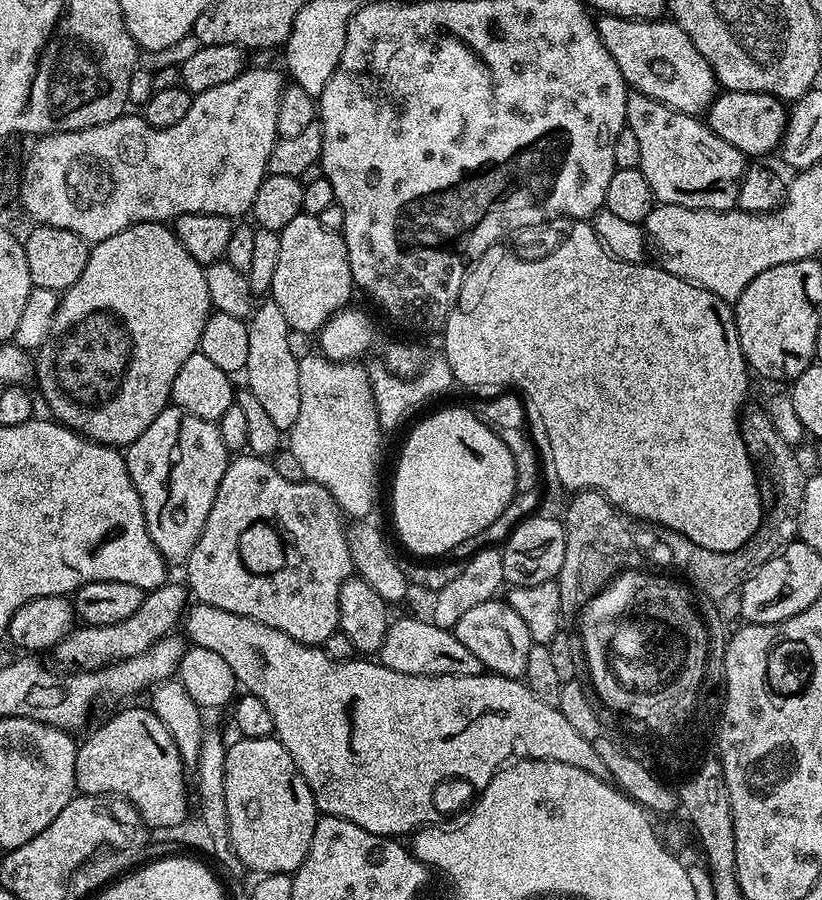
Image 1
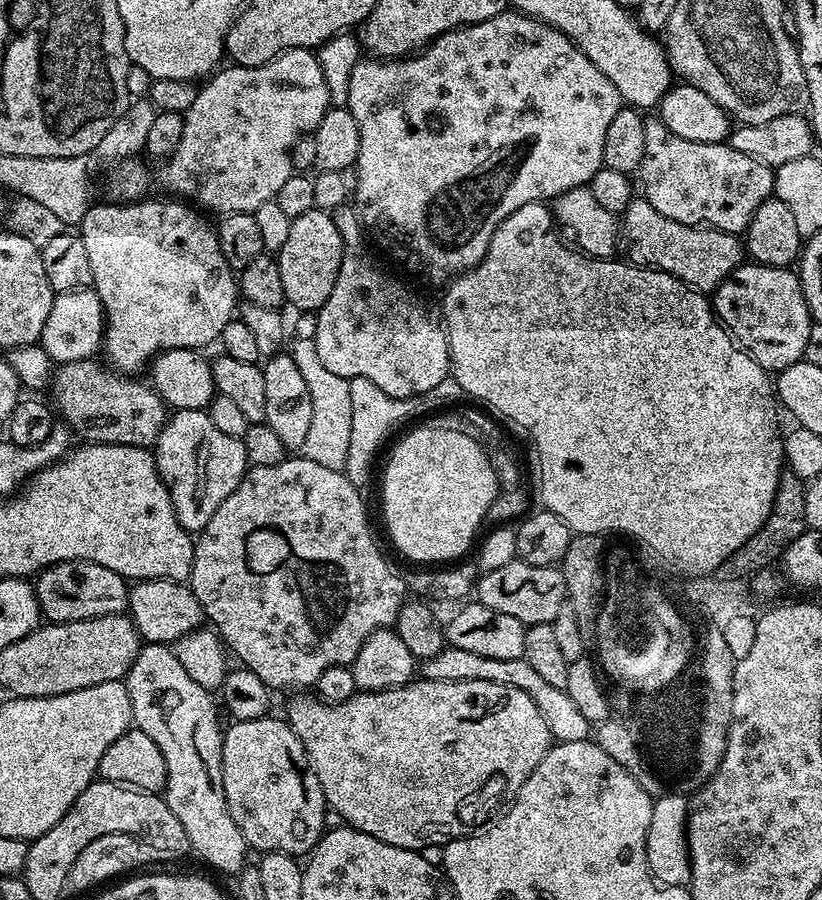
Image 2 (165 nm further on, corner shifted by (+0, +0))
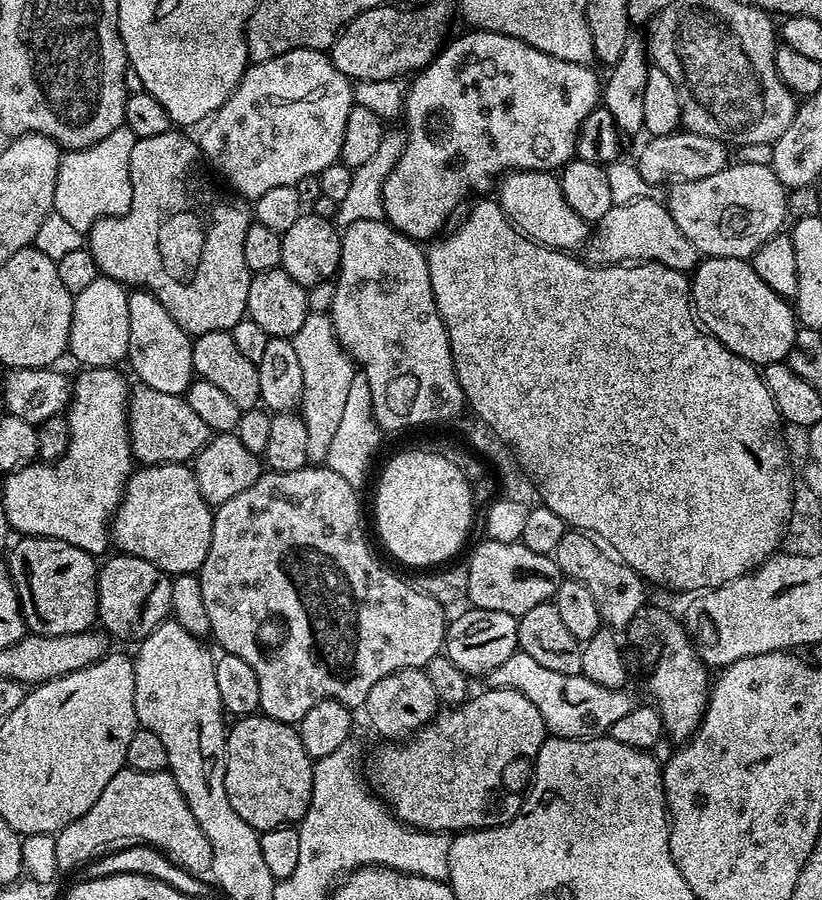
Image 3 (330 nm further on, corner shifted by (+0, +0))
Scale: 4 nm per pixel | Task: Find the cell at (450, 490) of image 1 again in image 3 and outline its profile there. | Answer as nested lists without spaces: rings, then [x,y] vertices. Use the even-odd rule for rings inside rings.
[[[416,448],[413,452],[400,452],[390,457],[376,484],[376,528],[380,531],[380,540],[394,559],[420,568],[416,570],[440,566],[453,559],[451,556],[463,546],[472,528],[472,508],[472,487],[466,482],[462,470],[458,470],[447,455],[439,456],[436,452]]]

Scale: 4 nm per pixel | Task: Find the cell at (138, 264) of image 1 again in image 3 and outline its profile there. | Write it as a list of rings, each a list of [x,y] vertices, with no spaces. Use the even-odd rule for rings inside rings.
[[[169,130],[166,134],[158,134],[155,138],[142,138],[137,140],[134,150],[130,150],[130,186],[132,187],[132,205],[124,216],[111,216],[97,220],[96,225],[86,234],[86,244],[90,249],[93,258],[96,259],[96,267],[109,281],[131,286],[136,290],[143,290],[154,294],[162,306],[166,306],[166,311],[182,330],[186,330],[189,336],[195,338],[202,334],[210,334],[210,330],[222,330],[231,332],[232,327],[239,320],[245,319],[248,311],[248,295],[250,294],[250,282],[254,273],[246,266],[246,230],[254,223],[254,212],[249,201],[243,198],[233,198],[231,195],[223,196],[212,184],[207,184],[200,177],[200,164],[202,168],[202,157],[200,146],[195,139],[183,136],[183,131]]]

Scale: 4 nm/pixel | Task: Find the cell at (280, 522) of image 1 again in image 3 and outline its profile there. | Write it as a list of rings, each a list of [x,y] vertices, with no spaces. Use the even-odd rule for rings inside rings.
[[[309,466],[289,472],[268,470],[260,475],[254,486],[242,490],[242,494],[234,494],[230,502],[219,505],[212,518],[210,554],[206,554],[206,562],[202,562],[198,573],[202,599],[206,602],[206,614],[210,614],[211,639],[216,639],[227,655],[242,658],[242,662],[250,662],[254,674],[258,674],[260,712],[283,724],[299,725],[306,710],[323,700],[337,700],[353,710],[363,709],[370,689],[382,682],[382,678],[407,668],[427,669],[428,663],[441,655],[444,647],[445,605],[434,602],[434,598],[422,594],[409,581],[407,584],[402,577],[395,576],[390,569],[383,568],[376,561],[376,556],[364,537],[364,524],[360,521],[360,500],[356,496],[359,496],[357,489],[352,488],[346,479],[327,466]]]

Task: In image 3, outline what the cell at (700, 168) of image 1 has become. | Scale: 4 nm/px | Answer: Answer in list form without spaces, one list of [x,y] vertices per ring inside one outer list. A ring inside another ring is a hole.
[[[729,163],[728,167],[718,170],[718,174],[710,174],[710,178],[685,180],[679,186],[667,189],[668,200],[666,207],[670,218],[678,225],[678,230],[690,238],[697,253],[701,257],[721,256],[722,258],[738,258],[748,260],[767,242],[771,236],[777,235],[784,224],[784,219],[790,216],[790,196],[778,182],[771,163],[736,164]]]

